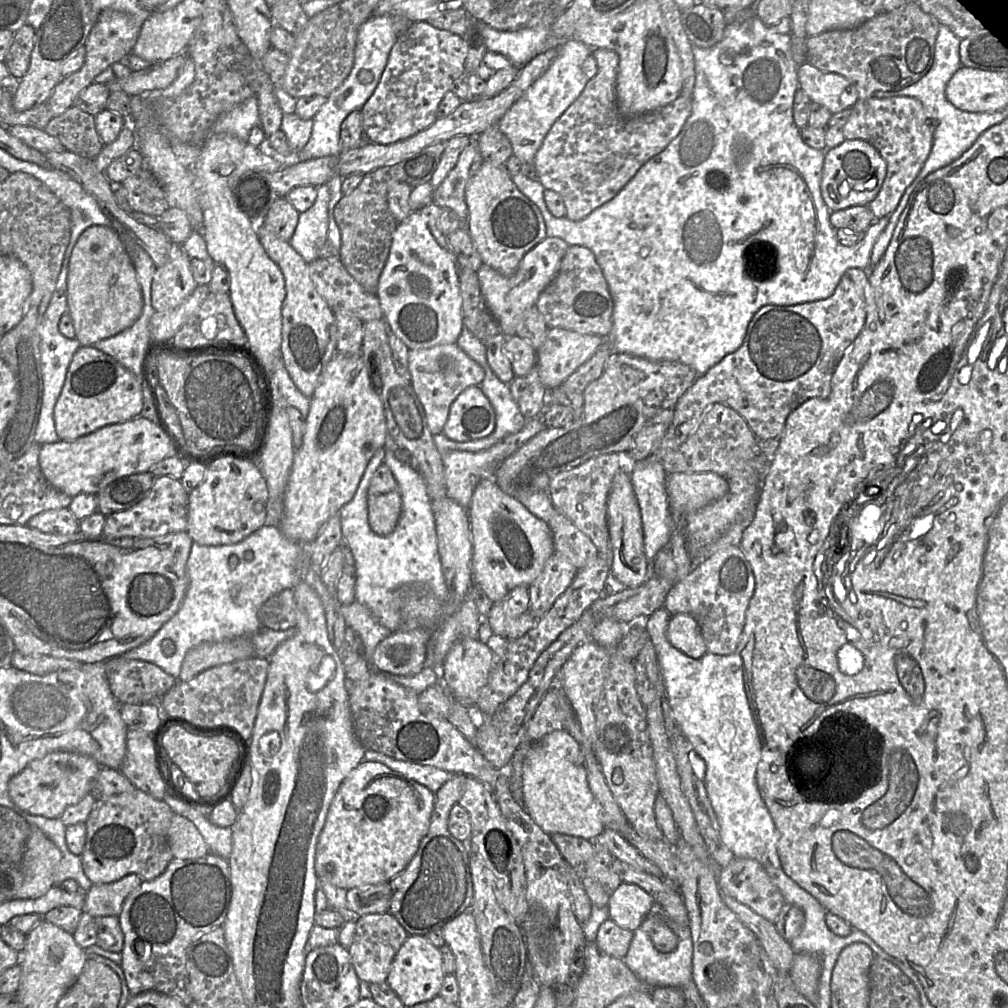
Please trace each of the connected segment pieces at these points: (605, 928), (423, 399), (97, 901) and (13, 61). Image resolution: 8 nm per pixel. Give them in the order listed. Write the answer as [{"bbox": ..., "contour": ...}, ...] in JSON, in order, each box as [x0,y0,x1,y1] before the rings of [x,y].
[{"bbox":[595,917,633,959],"contour":[[[610,917],[599,927],[595,944],[604,953],[622,959],[628,952],[633,932],[619,927]]]},{"bbox":[408,343,484,435],"contour":[[[457,343],[442,344],[426,349],[412,349],[408,353],[411,385],[419,398],[432,435],[443,433],[451,404],[470,386],[478,386],[484,379],[484,369],[470,358]]]},{"bbox":[84,874,144,916],"contour":[[[129,874],[122,879],[98,884],[86,891],[84,912],[90,916],[116,916],[122,911],[127,896],[136,890],[144,880],[136,874]]]},{"bbox":[4,24,35,81],"contour":[[[25,24],[14,33],[13,43],[4,60],[12,81],[20,80],[29,68],[35,31],[32,26]]]}]

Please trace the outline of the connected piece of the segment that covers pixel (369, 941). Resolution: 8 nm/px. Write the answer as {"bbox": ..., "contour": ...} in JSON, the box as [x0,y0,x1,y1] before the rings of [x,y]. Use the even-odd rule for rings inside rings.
{"bbox":[348,912,409,984],"contour":[[[389,912],[363,915],[356,917],[355,921],[356,930],[348,950],[359,980],[369,984],[387,981],[393,961],[409,937],[408,932]]]}

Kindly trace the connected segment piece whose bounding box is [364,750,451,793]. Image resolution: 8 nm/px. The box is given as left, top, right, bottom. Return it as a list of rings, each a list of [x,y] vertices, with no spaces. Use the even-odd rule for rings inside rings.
[[[365,750],[364,761],[379,762],[436,793],[450,778],[451,774],[431,765],[419,765],[396,760],[380,752]]]

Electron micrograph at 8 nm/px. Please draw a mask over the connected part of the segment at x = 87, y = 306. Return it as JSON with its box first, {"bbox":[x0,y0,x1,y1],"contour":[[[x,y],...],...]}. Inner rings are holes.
{"bbox":[67,225,141,347],"contour":[[[94,225],[80,235],[68,266],[67,303],[75,339],[83,347],[119,334],[140,318],[141,288],[132,261],[114,228]]]}

